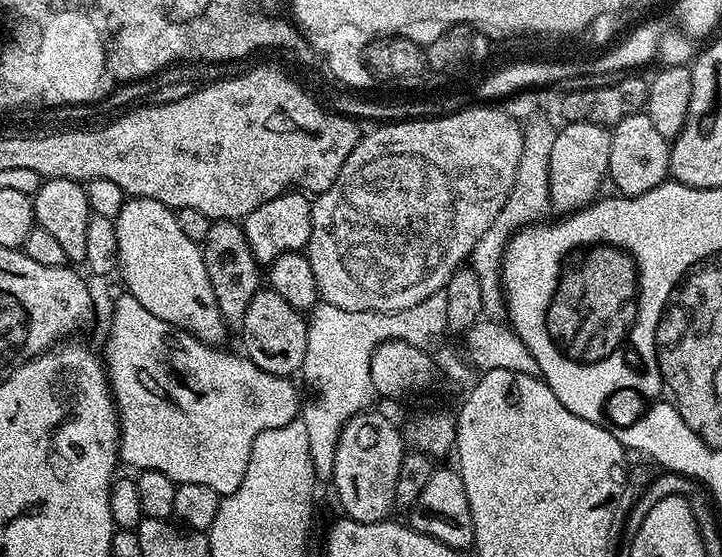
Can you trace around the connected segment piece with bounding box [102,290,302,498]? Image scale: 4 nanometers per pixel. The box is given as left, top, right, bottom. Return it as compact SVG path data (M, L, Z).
M126 290L121 291L121 296L117 298L112 304L112 321L108 324L108 337L104 340L104 352L102 351L102 363L105 372L108 373L108 391L112 393L112 400L116 404L116 414L120 418L120 454L119 459L124 460L128 464L133 464L136 470L158 470L162 474L166 474L166 478L170 478L176 484L197 484L198 486L210 486L210 490L217 492L221 498L231 494L234 490L238 490L238 486L242 486L242 478L246 478L246 466L250 462L250 454L252 453L252 443L254 438L258 438L258 434L262 434L262 430L274 430L278 426L286 426L286 422L297 419L298 413L302 408L302 399L300 400L300 392L292 385L291 379L275 376L266 370L262 370L258 366L254 366L254 362L248 359L243 354L235 356L232 352L220 352L224 350L217 350L213 345L202 342L198 338L194 338L186 330L182 330L178 326L174 326L170 322L162 322L162 318L154 318L154 314L150 314L150 310L146 310L146 306L142 306L142 302L138 302L138 298L134 298Z

